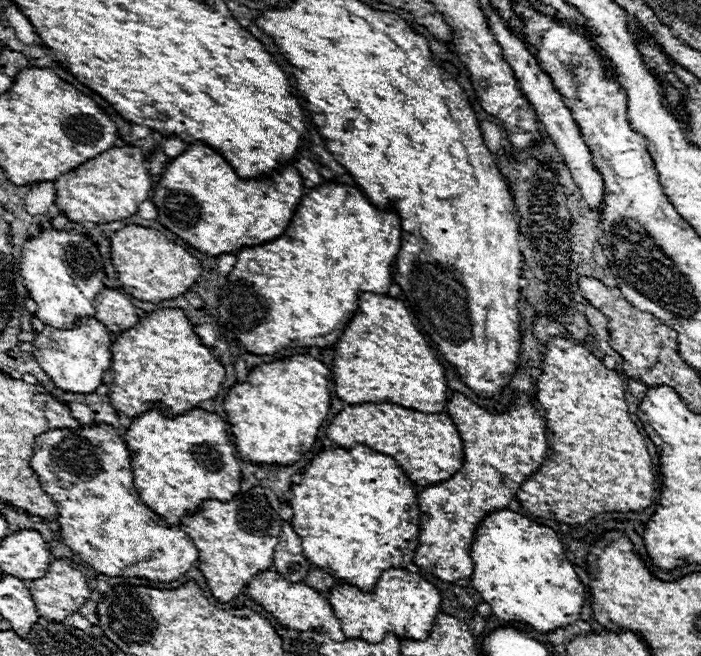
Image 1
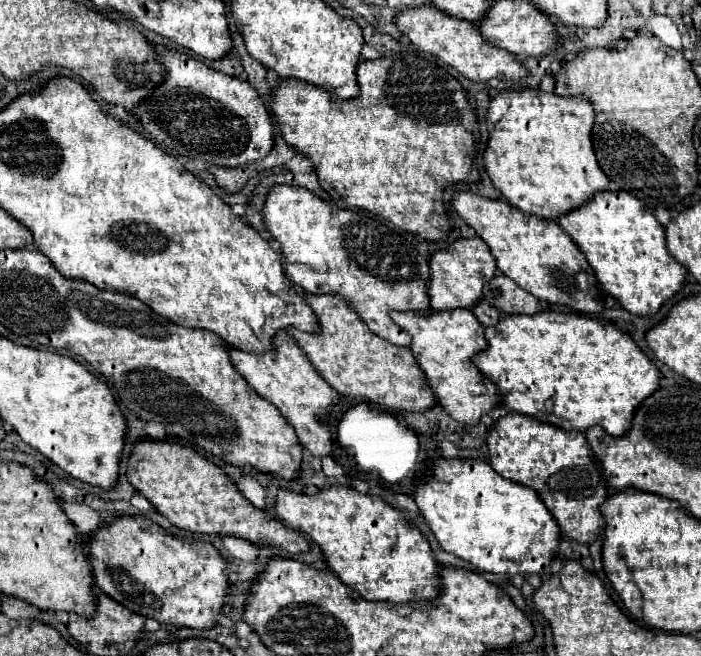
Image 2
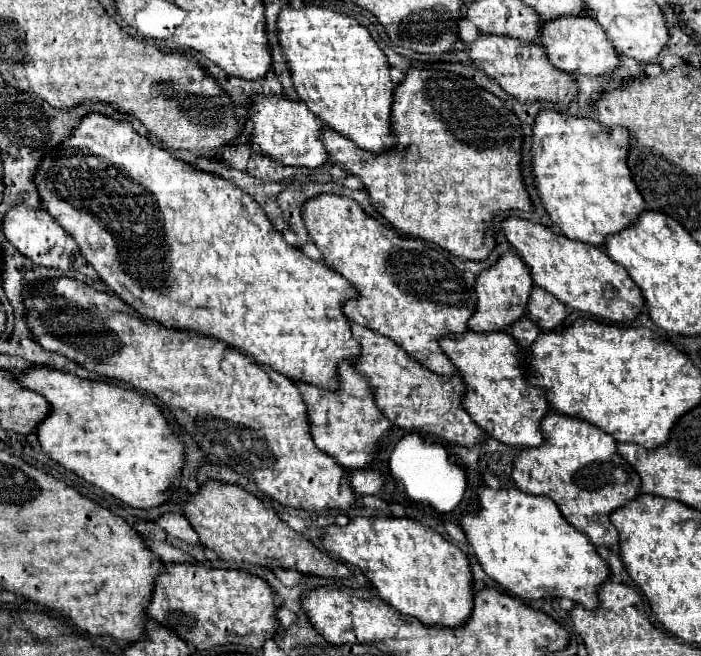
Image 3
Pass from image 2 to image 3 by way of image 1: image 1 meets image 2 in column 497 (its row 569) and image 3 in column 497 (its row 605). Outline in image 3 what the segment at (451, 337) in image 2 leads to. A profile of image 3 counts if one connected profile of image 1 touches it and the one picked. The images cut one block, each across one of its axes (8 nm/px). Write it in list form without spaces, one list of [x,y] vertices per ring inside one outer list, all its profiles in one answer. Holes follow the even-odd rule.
[[[504,330],[494,332],[464,332],[438,338],[442,352],[456,366],[458,376],[464,382],[462,406],[472,420],[490,436],[510,446],[540,446],[544,442],[540,432],[540,420],[548,412],[544,390],[526,382],[524,354],[514,346],[514,338]]]

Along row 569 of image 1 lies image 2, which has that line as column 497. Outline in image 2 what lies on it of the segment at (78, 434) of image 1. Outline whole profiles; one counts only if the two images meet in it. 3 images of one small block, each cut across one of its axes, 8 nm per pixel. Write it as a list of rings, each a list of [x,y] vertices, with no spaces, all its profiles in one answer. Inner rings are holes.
[[[538,88],[500,90],[488,106],[488,144],[482,156],[492,186],[512,206],[546,220],[556,220],[560,214],[578,208],[594,192],[608,188],[608,178],[602,174],[590,142],[592,120],[594,108],[586,98],[558,96]]]

